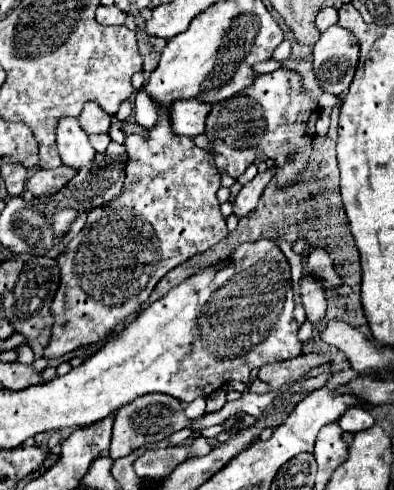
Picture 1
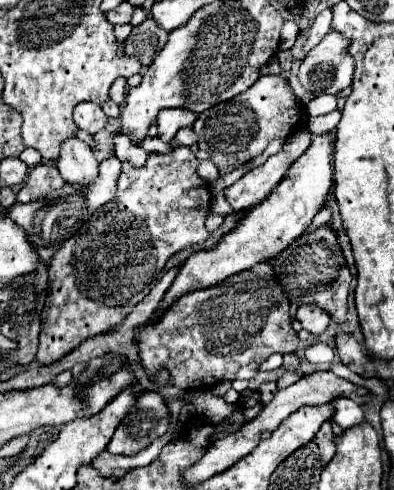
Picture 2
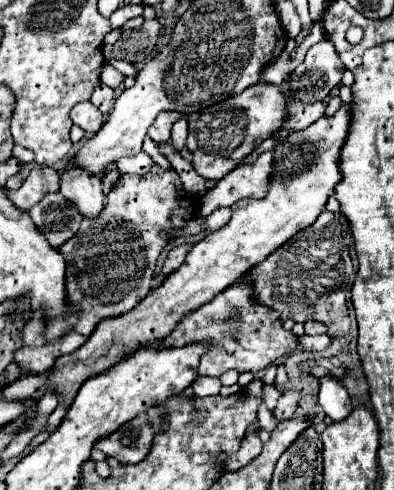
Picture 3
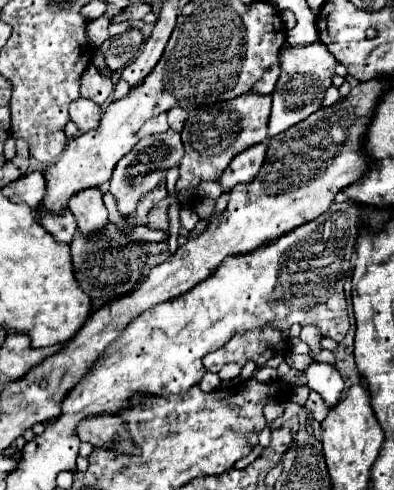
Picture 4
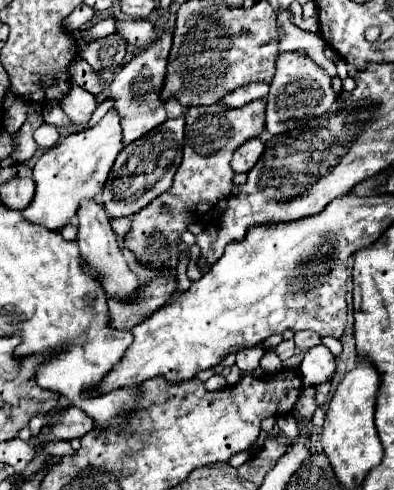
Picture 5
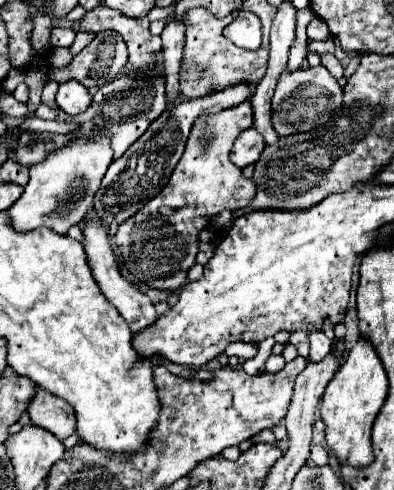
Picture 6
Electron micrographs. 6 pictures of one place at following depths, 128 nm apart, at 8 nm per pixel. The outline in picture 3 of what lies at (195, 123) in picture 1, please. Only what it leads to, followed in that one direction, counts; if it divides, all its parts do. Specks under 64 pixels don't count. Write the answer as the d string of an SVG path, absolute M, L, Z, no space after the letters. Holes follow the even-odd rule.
M162 112L162 114L158 114L158 118L154 120L154 124L152 124L150 130L148 130L148 136L150 136L156 144L168 142L168 140L170 140L172 124L178 122L180 118L184 118L184 114L178 114L178 112Z

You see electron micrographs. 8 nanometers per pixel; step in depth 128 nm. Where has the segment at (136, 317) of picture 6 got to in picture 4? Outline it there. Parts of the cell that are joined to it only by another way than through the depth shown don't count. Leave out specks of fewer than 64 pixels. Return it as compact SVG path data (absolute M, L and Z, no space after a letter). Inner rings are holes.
M86 188L84 192L78 192L68 202L68 208L78 220L78 230L82 234L90 234L94 230L100 230L108 222L108 210L102 202L100 188Z

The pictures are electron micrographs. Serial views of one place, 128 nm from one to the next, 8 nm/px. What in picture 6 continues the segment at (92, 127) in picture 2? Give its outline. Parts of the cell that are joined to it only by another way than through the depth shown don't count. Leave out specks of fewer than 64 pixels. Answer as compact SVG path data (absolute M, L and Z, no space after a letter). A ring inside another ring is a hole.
M68 80L68 82L60 84L60 90L56 94L56 104L62 112L76 116L76 114L84 112L90 102L92 102L92 96L80 82Z

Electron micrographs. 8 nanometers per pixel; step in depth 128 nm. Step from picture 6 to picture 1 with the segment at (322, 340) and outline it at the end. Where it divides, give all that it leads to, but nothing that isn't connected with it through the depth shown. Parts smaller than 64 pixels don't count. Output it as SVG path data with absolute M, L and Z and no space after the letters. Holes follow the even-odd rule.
M354 406L354 408L350 408L350 410L340 418L338 424L342 426L344 432L356 434L356 432L362 432L362 430L370 428L370 426L374 424L374 418L370 416L370 412L368 412L366 408Z

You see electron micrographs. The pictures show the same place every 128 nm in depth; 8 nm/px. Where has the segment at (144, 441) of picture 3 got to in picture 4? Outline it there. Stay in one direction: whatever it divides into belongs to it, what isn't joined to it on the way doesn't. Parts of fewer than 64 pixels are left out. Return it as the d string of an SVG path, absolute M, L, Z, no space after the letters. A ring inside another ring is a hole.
M90 416L88 420L80 422L76 434L82 442L90 442L96 448L140 454L140 448L136 448L134 440L128 436L126 422L122 422L118 416Z

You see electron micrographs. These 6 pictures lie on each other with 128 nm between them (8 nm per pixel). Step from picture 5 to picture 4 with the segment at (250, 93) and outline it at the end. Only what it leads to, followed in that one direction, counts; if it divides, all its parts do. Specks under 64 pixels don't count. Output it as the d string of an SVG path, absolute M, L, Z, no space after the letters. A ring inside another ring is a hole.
M274 64L268 72L264 72L264 76L254 84L252 90L260 92L260 94L272 94L278 78L280 78L280 64Z

